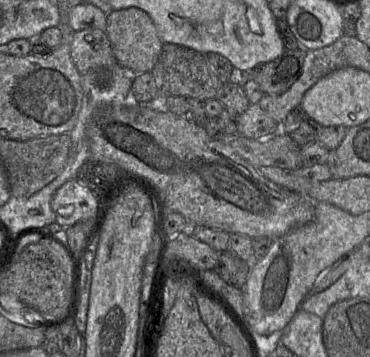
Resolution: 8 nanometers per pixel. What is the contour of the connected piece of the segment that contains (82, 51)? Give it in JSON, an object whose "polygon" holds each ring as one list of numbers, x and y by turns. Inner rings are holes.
{"polygon":[[85,29,74,33,71,59,80,75,92,69,118,64,106,33,99,29]]}

